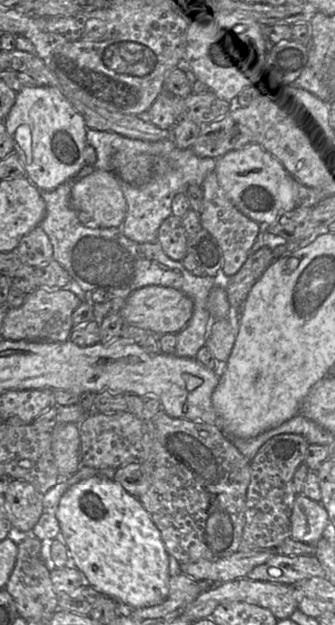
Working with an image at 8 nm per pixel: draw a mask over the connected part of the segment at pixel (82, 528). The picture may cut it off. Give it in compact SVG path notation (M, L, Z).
M93 476L72 485L62 496L56 516L60 525L60 531L64 536L65 545L74 560L75 567L81 572L87 584L92 586L95 590L114 599L118 603L123 603L131 608L147 608L156 606L167 598L169 593L169 579L171 575L169 571L169 554L165 549L161 533L140 500L129 494L120 483L104 476Z

